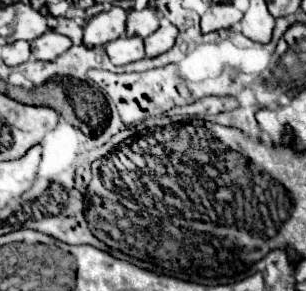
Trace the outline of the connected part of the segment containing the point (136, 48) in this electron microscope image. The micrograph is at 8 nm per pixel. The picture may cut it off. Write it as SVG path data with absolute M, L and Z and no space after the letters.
M127 34L119 36L115 42L107 42L105 50L115 66L123 66L123 64L145 58L143 38L127 38Z

